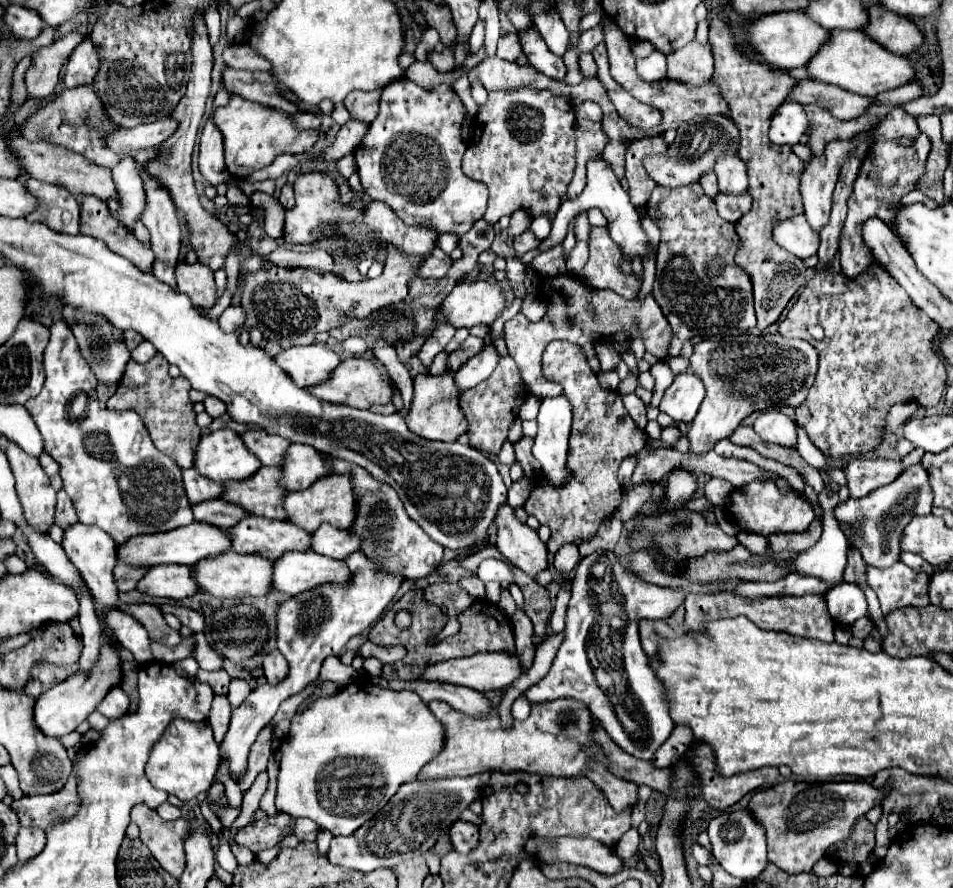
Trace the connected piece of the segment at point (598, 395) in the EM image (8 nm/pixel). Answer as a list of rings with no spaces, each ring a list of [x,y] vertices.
[[[551,342],[543,352],[543,370],[547,370],[547,378],[561,384],[573,410],[579,410],[579,420],[573,420],[569,438],[569,478],[561,486],[553,486],[545,478],[537,478],[533,492],[525,502],[527,514],[551,528],[551,540],[547,546],[549,552],[555,554],[563,544],[571,542],[579,546],[581,542],[591,540],[597,534],[599,524],[617,510],[623,498],[623,488],[617,480],[619,464],[625,456],[643,450],[645,436],[627,414],[621,394],[599,386],[597,376],[591,372],[579,346]]]

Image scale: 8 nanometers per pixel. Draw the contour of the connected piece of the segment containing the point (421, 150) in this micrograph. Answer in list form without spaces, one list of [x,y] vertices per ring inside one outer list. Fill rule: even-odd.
[[[399,78],[383,88],[379,116],[369,124],[369,132],[355,150],[357,174],[365,192],[379,202],[385,202],[405,224],[433,226],[437,232],[451,232],[463,236],[469,228],[483,218],[487,208],[487,188],[469,180],[461,170],[461,158],[467,150],[461,138],[465,120],[465,106],[455,90],[441,84],[433,90],[423,90],[407,78]]]

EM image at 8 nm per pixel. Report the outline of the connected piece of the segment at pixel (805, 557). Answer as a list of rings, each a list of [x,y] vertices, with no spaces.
[[[825,486],[823,492],[819,492],[819,504],[825,510],[823,516],[823,536],[821,540],[801,552],[791,566],[797,570],[797,574],[803,576],[817,576],[827,582],[841,582],[843,570],[847,562],[847,538],[843,538],[843,530],[833,518],[833,508],[839,504],[839,494],[833,492],[829,486]]]

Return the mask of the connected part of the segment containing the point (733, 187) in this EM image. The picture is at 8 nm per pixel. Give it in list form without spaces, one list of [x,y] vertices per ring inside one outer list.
[[[721,154],[717,158],[713,172],[719,182],[719,190],[725,194],[743,194],[747,192],[747,174],[745,164],[737,154]]]

